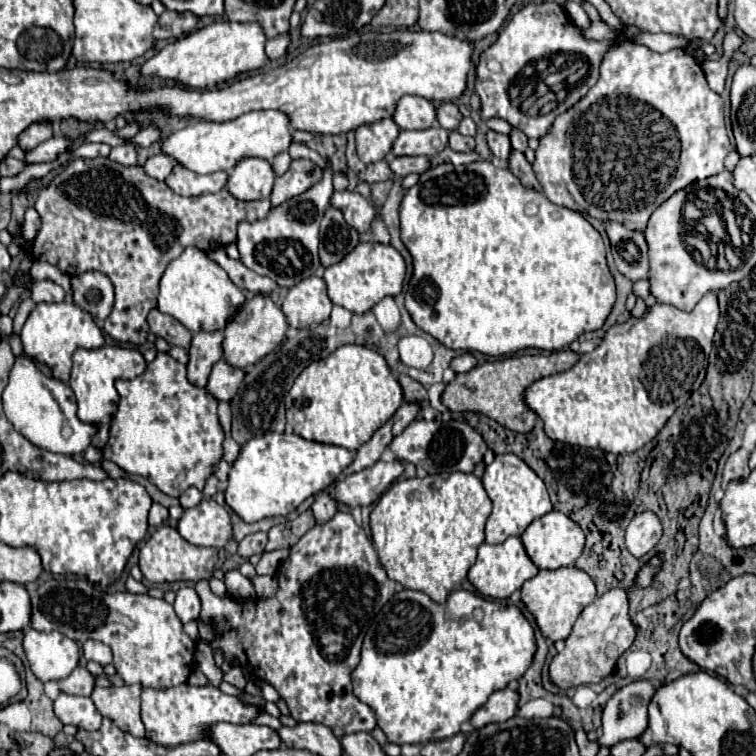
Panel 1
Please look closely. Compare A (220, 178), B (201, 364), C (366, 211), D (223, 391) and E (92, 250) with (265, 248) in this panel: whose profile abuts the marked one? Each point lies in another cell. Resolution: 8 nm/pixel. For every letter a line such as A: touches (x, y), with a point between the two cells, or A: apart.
A: apart
B: apart
C: touches (329, 197)
D: apart
E: touches (250, 221)

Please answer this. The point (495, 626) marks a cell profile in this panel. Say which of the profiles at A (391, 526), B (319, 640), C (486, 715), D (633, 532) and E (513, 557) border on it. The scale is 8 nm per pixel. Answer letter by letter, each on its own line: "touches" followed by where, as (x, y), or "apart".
A: touches (429, 596)
B: touches (359, 661)
C: touches (486, 700)
D: apart
E: touches (488, 597)

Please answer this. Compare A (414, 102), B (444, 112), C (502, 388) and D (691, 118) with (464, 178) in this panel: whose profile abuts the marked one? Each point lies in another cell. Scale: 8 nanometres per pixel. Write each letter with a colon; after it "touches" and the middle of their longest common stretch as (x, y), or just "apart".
A: apart
B: apart
C: touches (506, 355)
D: touches (562, 206)

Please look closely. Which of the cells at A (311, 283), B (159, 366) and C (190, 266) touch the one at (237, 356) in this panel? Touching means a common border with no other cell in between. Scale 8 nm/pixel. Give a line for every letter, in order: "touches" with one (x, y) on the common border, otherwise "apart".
A: touches (284, 315)
B: apart
C: touches (232, 316)

